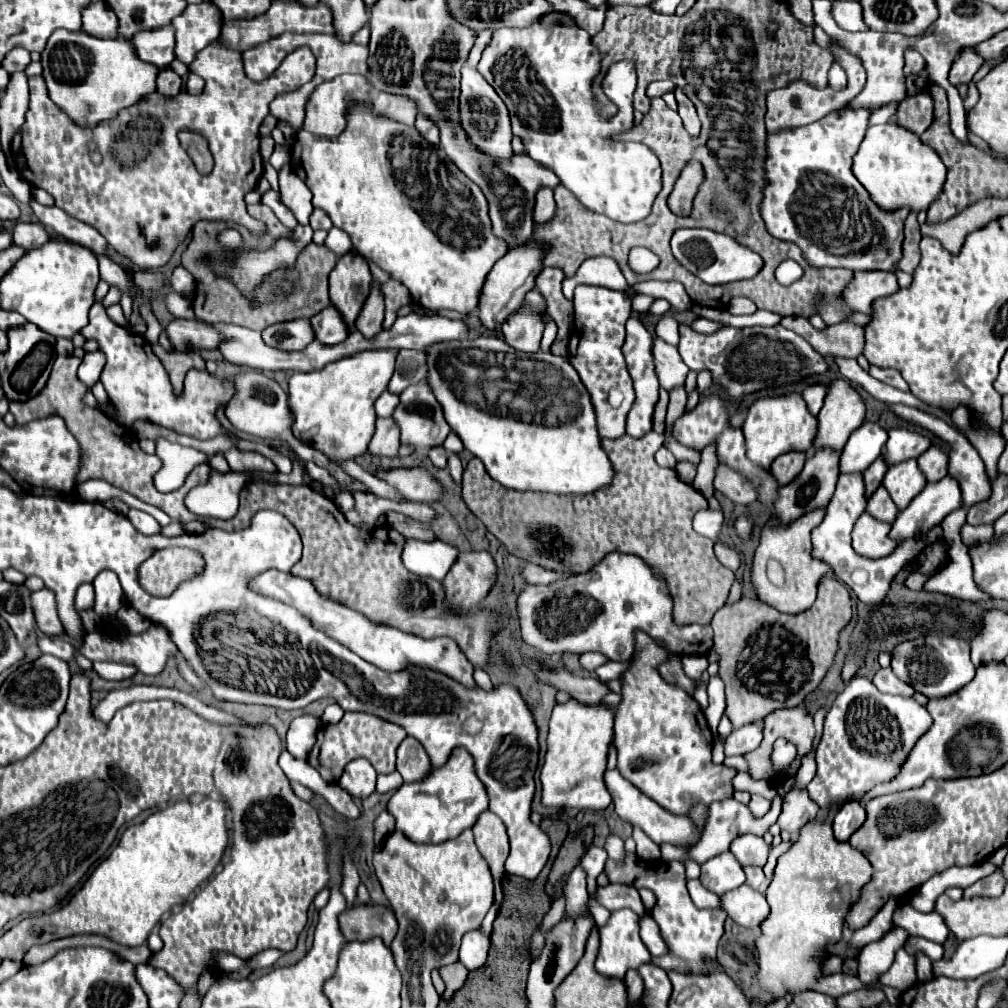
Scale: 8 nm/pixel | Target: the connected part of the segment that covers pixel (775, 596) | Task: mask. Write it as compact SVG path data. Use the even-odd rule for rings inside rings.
M824 509L806 513L804 517L796 519L790 527L774 527L774 525L766 525L762 529L760 535L760 545L756 547L754 559L752 559L752 573L750 573L750 583L756 591L756 597L764 603L768 603L770 607L774 607L780 613L802 613L808 607L812 607L814 599L816 599L816 585L820 583L820 579L830 571L830 567L822 561L812 559L812 543L810 543L810 531L822 521L824 517ZM772 565L778 565L782 569L782 583L778 581L778 577L772 575Z

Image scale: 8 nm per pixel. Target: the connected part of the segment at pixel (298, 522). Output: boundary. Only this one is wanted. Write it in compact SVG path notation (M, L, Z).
M248 483L244 485L244 489L240 491L240 513L234 515L234 519L230 521L208 521L208 519L200 519L210 527L246 527L252 519L252 515L260 509L274 509L278 513L282 513L300 533L302 543L304 543L304 551L302 551L302 559L292 567L292 575L296 577L304 577L308 581L312 581L312 585L316 587L316 591L336 603L348 605L350 609L356 609L358 613L364 613L364 617L372 617L372 621L384 621L384 625L392 625L404 633L412 633L424 639L432 639L432 637L450 637L458 643L458 647L462 649L462 653L466 655L466 659L470 663L484 665L488 661L488 639L492 629L498 627L498 619L494 613L488 611L474 611L474 613L464 613L464 615L452 615L444 611L444 589L442 583L430 577L418 577L414 573L410 573L402 561L400 561L400 553L402 553L402 545L404 545L404 537L390 529L388 525L378 527L372 535L372 539L368 543L364 543L360 539L360 531L346 521L344 513L336 507L336 503L332 499L328 499L322 493L316 493L310 487L292 487L292 485L268 485L268 483Z

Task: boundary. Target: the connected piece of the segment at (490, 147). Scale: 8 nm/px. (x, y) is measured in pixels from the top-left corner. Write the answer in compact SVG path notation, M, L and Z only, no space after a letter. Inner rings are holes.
M462 67L462 93L460 93L460 119L462 127L466 129L470 141L488 155L496 157L510 157L512 155L512 131L510 131L510 117L508 109L496 91L484 81L484 77L474 67Z

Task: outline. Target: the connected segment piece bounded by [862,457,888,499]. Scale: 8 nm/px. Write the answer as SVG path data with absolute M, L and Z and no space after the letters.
M878 457L878 459L862 473L862 477L864 477L864 489L866 489L866 499L880 487L882 477L884 477L886 471L888 471L888 469L886 469L886 463L882 461L882 457Z

